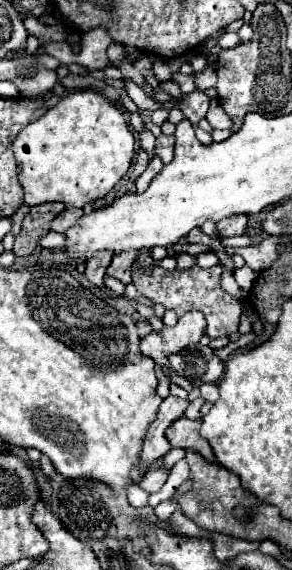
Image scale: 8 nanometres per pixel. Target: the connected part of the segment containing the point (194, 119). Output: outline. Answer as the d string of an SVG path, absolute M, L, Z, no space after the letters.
M195 90L187 96L183 96L183 104L179 106L183 116L191 122L197 124L201 118L205 118L207 108L209 108L209 96L203 90Z

